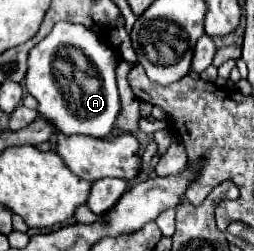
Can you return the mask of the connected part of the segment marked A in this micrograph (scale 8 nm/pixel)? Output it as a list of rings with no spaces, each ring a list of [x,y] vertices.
[[[57,22],[53,30],[29,52],[29,72],[25,86],[27,92],[39,102],[39,116],[53,124],[59,134],[105,138],[121,110],[115,68],[115,52],[97,32],[87,30],[81,24]]]

